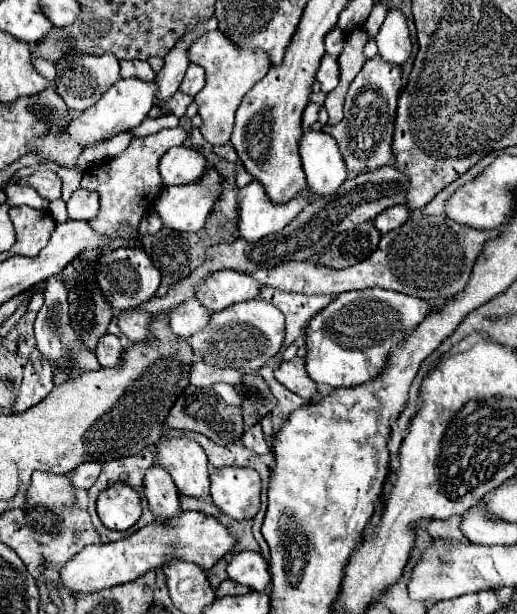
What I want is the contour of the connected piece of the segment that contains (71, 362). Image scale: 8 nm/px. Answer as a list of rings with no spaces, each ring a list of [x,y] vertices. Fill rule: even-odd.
[[[52,276],[44,282],[42,288],[44,294],[44,306],[40,308],[36,322],[34,322],[34,334],[36,334],[36,348],[58,368],[70,368],[76,366],[78,370],[98,370],[100,362],[94,352],[86,350],[80,346],[78,336],[70,328],[70,318],[68,318],[68,288],[64,286],[64,280],[58,276]]]

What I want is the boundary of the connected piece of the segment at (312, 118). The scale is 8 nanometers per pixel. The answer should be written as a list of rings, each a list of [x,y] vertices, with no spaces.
[[[310,102],[310,104],[306,106],[304,116],[302,116],[302,128],[304,128],[304,130],[310,130],[310,126],[318,120],[320,108],[322,108],[322,106],[318,106],[318,104],[314,104],[314,102]]]

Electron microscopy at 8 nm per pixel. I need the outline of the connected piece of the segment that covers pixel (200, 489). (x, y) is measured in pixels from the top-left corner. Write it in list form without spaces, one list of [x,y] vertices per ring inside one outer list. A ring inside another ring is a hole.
[[[162,438],[156,442],[156,464],[162,466],[178,486],[180,494],[194,498],[208,494],[208,460],[198,442],[190,438]]]

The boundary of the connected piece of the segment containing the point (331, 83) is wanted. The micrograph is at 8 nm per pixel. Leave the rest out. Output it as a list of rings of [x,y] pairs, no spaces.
[[[326,54],[320,62],[320,70],[316,80],[322,84],[322,92],[330,92],[338,84],[338,62],[330,54]]]

